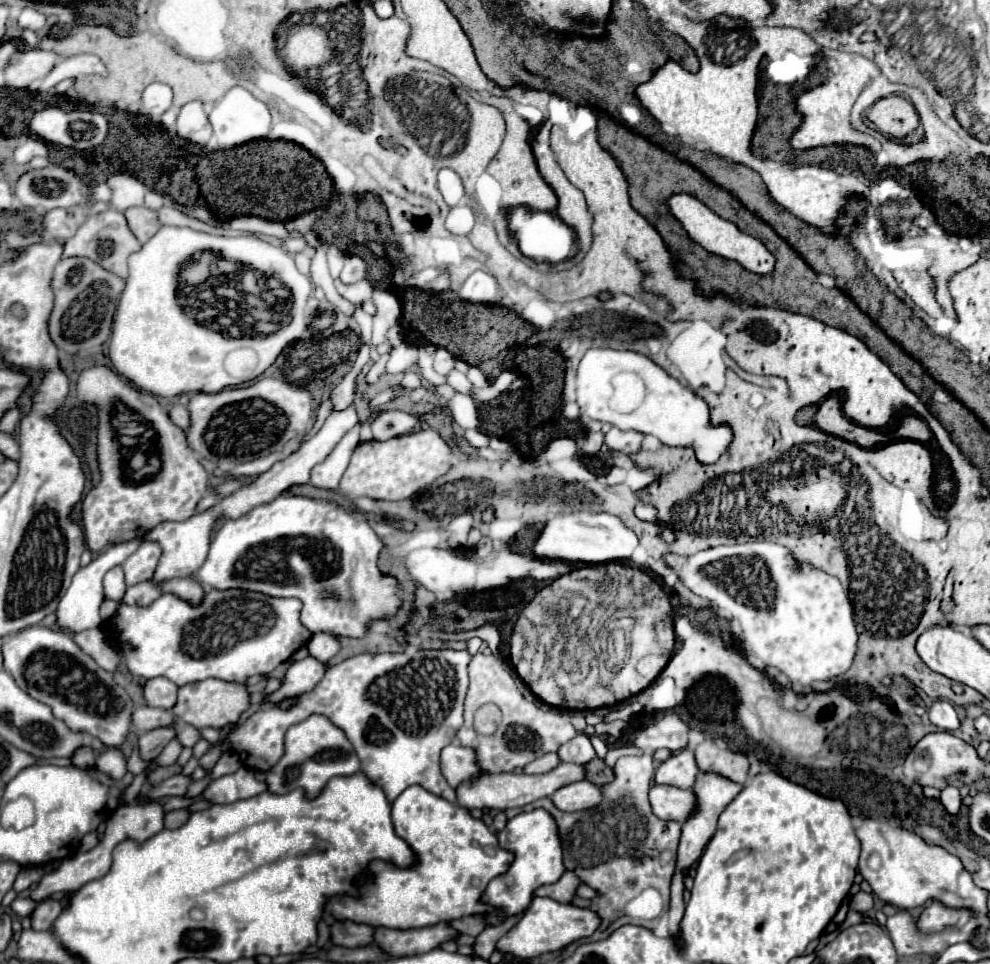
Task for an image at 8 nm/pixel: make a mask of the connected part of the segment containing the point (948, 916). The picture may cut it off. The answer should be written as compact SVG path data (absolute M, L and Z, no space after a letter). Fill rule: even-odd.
M934 901L928 905L920 917L918 917L918 929L922 933L936 933L938 929L948 929L948 927L964 927L972 919L972 913L968 909L948 909L942 903Z

